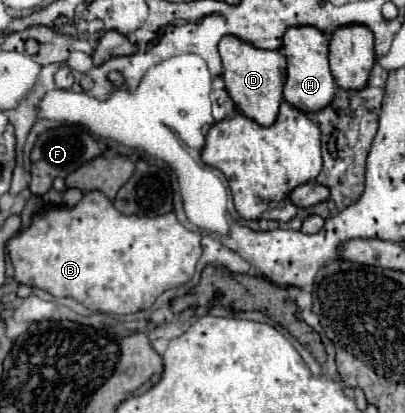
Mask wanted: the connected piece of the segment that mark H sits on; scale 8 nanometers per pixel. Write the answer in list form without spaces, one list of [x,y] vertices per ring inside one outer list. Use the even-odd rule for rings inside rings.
[[[290,26],[284,34],[282,44],[286,56],[286,82],[284,82],[284,100],[294,104],[298,110],[316,112],[334,96],[334,76],[328,66],[328,36],[316,26]]]

